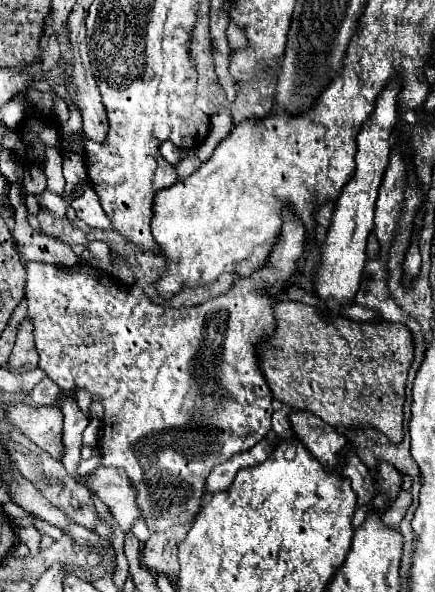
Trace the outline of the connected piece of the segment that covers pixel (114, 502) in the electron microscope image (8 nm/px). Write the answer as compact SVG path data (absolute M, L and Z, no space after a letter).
M99 467L89 479L89 489L109 507L117 525L131 533L133 523L139 519L139 507L135 503L135 487L125 471L113 467Z

